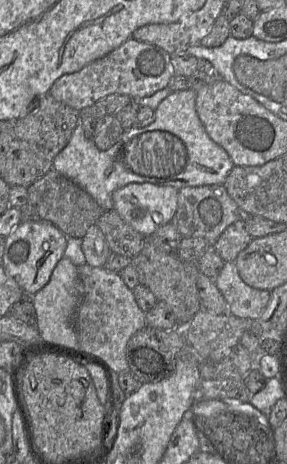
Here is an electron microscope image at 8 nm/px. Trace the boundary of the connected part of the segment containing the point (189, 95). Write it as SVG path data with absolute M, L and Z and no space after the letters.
M187 89L172 91L155 109L154 121L146 127L124 130L119 140L107 150L99 150L89 139L79 123L66 147L53 161L53 169L74 181L89 193L104 211L113 209L113 193L130 183L152 183L172 186L178 190L185 187L223 185L234 163L228 153L207 134L196 111L196 91Z

